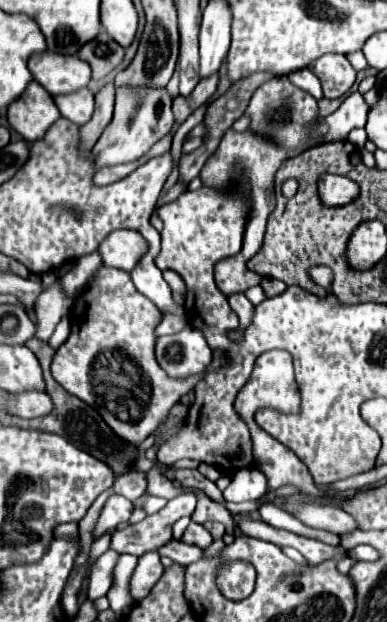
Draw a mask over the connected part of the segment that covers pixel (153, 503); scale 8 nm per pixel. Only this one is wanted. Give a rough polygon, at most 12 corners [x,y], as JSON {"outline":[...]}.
{"outline":[[143,496],[135,506],[143,506],[147,514],[157,512],[167,504],[165,498]]}

